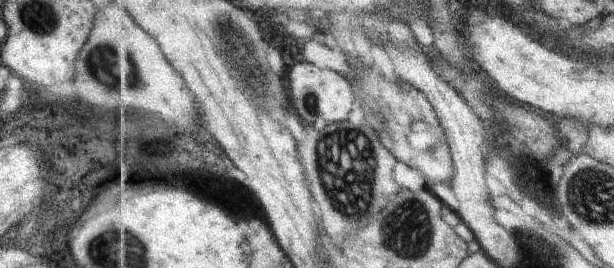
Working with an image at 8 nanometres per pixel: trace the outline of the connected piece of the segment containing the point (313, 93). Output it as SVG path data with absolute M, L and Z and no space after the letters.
M309 62L291 64L291 92L295 101L296 115L305 119L310 125L319 117L324 121L345 121L351 111L356 111L358 97L352 83L335 70L322 70Z

